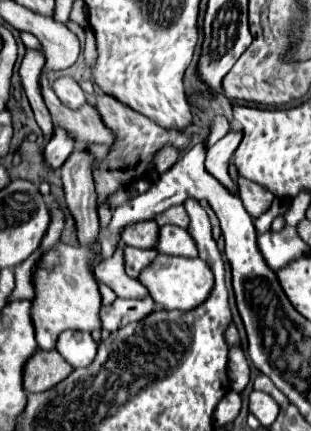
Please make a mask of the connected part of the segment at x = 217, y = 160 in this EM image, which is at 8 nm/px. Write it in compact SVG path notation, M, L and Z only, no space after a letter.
M233 130L227 136L223 136L217 144L213 144L207 150L207 158L205 158L205 170L233 194L237 194L237 184L231 180L227 166L229 166L229 160L233 156L235 148L239 146L239 142L241 142L241 132Z

